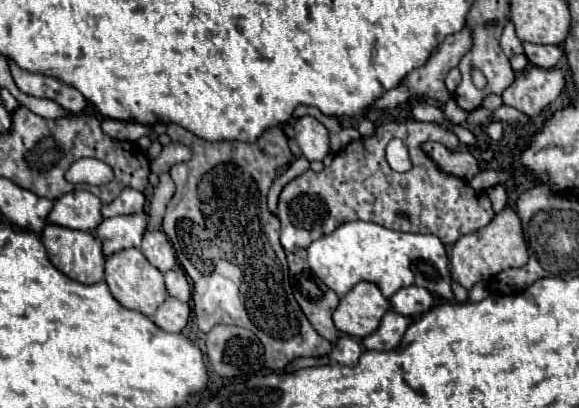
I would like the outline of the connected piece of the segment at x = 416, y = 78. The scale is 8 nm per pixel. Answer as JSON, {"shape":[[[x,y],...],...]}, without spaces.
{"shape":[[[464,26],[460,32],[456,34],[450,34],[446,36],[446,40],[432,52],[432,56],[428,58],[428,62],[420,68],[414,68],[396,88],[392,88],[390,92],[384,92],[378,100],[374,100],[374,108],[378,110],[392,110],[396,108],[398,104],[404,104],[410,100],[410,96],[424,96],[424,98],[434,98],[438,102],[446,102],[448,100],[448,92],[446,92],[446,86],[444,86],[444,78],[448,74],[450,68],[456,68],[460,58],[470,50],[472,46],[472,38],[470,38],[470,28]]]}

